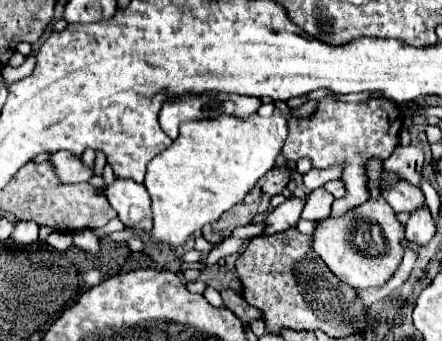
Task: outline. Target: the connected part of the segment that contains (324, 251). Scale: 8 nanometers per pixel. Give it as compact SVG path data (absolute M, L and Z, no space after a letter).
M369 199L353 213L339 217L337 221L325 219L313 233L313 251L325 261L325 265L349 287L381 287L397 271L403 257L403 225L397 221L395 211L389 209L385 199Z

